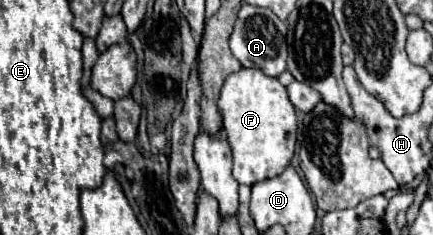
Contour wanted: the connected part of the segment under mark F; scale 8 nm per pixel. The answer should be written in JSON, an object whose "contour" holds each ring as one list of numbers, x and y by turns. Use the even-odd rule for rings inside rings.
{"contour":[[241,68,225,80,217,106,231,146,233,176,239,184,253,186,279,176,289,166,297,142,297,114,277,78,269,78,257,68]]}

